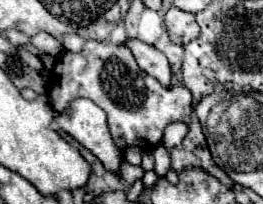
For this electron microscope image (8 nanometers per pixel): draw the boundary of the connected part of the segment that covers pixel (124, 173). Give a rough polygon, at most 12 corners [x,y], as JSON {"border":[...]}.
{"border":[[127,161],[119,167],[119,177],[131,187],[144,176],[141,167]]}

